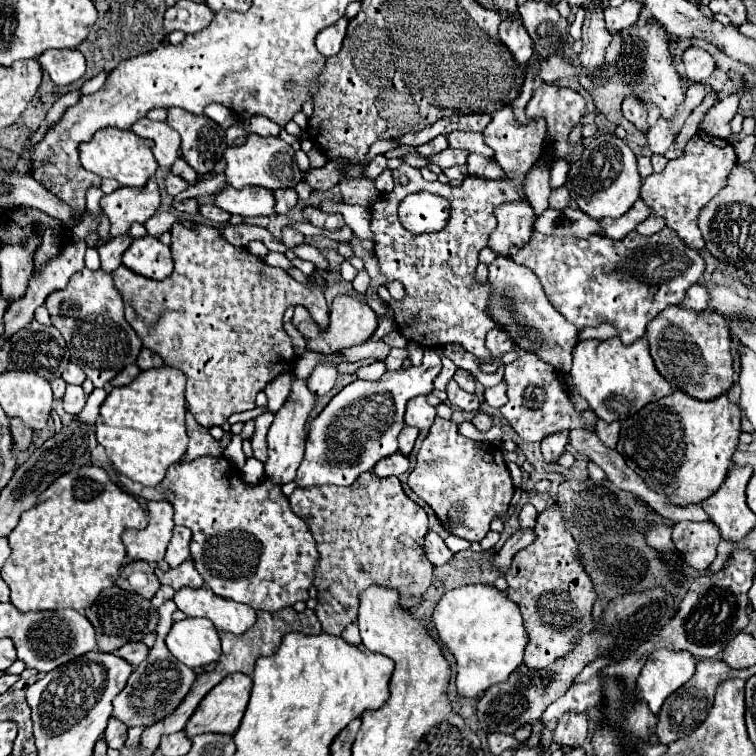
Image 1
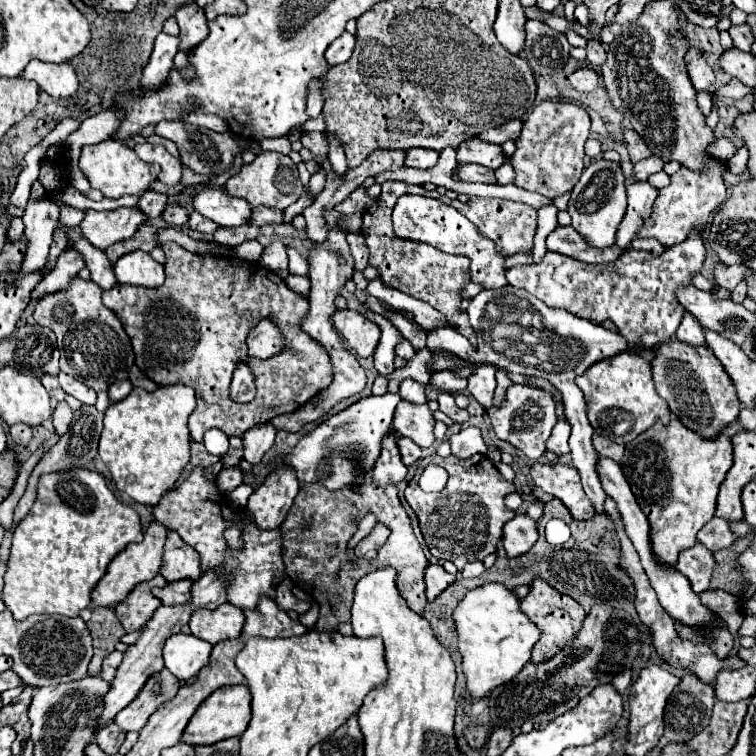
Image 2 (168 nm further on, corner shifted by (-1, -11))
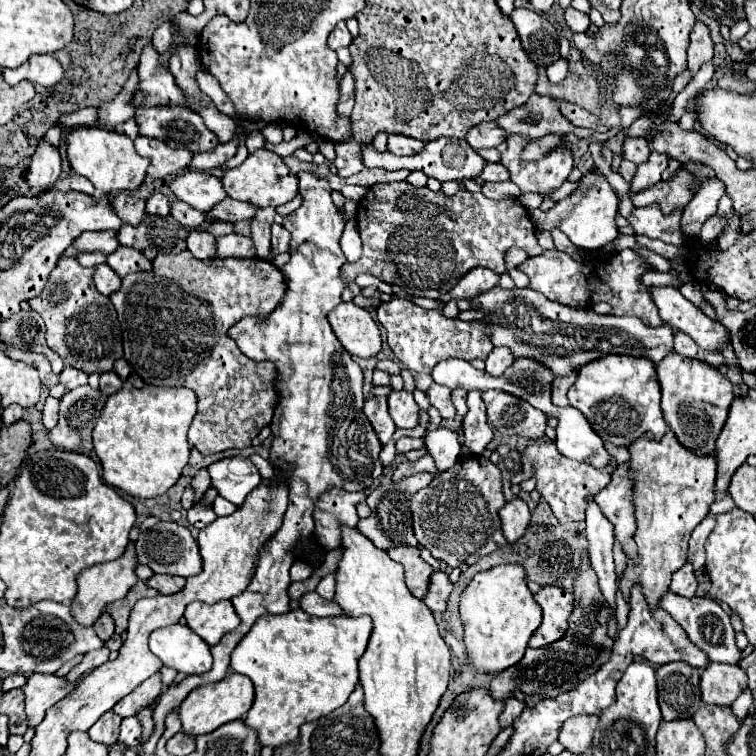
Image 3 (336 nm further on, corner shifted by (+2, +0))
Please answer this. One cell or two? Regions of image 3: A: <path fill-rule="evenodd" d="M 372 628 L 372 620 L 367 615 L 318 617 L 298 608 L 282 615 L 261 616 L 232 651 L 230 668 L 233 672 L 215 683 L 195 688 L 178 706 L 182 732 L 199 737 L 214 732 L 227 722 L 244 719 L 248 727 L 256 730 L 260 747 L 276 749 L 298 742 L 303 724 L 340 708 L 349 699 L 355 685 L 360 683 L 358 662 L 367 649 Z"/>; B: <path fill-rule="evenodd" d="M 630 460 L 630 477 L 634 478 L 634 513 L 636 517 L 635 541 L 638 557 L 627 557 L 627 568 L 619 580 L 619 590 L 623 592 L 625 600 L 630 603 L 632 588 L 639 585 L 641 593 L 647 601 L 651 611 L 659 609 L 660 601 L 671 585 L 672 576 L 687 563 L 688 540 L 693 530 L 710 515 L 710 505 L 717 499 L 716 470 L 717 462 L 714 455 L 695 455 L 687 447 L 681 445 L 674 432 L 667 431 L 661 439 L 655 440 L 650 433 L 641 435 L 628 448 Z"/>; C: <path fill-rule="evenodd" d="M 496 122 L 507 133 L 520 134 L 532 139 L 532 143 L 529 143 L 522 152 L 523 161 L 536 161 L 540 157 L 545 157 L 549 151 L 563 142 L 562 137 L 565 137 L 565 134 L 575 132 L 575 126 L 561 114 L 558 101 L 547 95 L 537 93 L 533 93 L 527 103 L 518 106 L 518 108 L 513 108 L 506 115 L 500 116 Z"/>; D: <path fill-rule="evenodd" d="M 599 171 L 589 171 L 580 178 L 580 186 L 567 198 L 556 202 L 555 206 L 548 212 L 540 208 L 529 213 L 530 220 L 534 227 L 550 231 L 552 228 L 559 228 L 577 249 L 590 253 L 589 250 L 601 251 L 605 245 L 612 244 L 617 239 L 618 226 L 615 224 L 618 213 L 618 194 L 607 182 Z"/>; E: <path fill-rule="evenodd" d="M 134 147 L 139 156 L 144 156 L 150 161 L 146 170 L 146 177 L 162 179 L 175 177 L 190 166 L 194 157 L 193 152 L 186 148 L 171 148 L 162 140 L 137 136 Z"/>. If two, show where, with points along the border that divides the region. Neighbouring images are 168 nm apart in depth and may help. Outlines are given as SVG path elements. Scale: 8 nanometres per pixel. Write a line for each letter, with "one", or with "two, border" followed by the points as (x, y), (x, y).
A: two, border (233, 672), (243, 673), (253, 685), (254, 696), (244, 718)
B: one
C: two, border (562, 136), (558, 133), (549, 133), (532, 141)
D: one
E: one

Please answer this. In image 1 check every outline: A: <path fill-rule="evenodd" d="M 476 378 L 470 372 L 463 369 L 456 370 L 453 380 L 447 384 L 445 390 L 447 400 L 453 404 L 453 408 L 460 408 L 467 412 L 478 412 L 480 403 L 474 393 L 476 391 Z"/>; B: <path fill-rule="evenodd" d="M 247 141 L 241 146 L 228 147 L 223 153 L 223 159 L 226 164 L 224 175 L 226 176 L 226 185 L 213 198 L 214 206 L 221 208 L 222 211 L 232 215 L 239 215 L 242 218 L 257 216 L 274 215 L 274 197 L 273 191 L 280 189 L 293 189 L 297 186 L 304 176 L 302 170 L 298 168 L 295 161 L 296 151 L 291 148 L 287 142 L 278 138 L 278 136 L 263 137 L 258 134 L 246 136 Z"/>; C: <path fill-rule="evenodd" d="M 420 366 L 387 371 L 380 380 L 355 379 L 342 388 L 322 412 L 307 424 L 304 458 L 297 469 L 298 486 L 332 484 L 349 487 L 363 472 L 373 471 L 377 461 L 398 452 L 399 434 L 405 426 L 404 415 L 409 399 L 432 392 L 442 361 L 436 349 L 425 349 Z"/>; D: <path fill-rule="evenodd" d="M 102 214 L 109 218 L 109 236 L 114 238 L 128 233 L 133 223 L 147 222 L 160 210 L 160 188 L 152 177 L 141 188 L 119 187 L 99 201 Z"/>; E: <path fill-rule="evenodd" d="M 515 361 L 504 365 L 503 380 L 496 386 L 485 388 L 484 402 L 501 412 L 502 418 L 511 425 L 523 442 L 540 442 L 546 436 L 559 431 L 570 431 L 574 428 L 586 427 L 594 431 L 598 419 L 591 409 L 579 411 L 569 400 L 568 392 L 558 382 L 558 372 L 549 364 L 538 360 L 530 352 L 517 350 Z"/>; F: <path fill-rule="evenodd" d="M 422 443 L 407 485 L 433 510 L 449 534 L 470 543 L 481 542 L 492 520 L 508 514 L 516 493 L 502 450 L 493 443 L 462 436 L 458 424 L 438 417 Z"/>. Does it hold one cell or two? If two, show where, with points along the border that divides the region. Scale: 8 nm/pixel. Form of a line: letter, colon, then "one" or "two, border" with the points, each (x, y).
A: two, border (454, 379), (467, 392), (473, 393)
B: two, border (226, 185), (228, 184), (236, 189), (246, 186), (259, 186), (266, 187), (272, 191)
C: one
D: one
E: two, border (504, 381), (507, 400), (498, 408)
F: one

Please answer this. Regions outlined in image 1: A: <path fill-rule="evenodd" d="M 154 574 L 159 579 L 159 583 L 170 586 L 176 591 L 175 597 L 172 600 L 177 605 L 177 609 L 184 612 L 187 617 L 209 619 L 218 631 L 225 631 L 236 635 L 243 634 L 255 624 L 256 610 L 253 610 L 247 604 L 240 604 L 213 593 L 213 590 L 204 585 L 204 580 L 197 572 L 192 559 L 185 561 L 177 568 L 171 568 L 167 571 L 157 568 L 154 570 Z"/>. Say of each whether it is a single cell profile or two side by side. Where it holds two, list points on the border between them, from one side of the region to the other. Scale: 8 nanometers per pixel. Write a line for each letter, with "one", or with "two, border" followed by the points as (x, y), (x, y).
A: two, border (204, 586), (195, 588), (185, 586), (176, 591)

